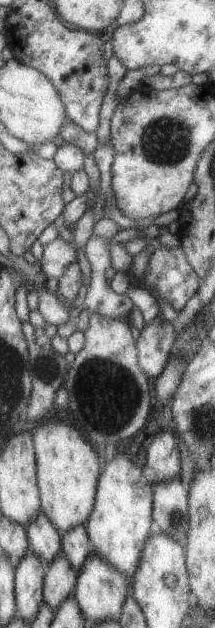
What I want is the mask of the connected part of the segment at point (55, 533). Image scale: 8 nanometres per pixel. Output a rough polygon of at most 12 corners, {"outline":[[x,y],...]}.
{"outline":[[43,511],[26,524],[29,550],[47,564],[61,532]]}

